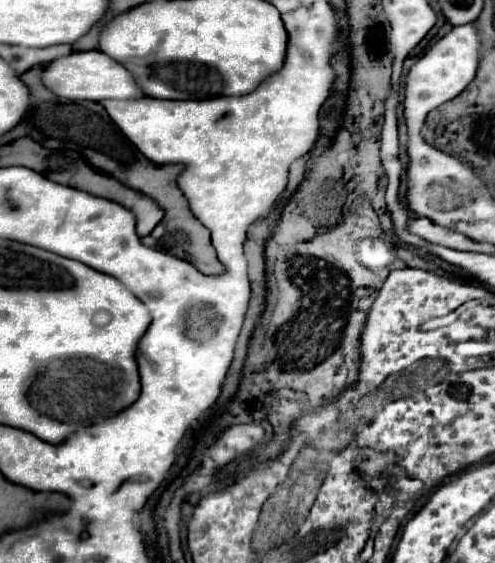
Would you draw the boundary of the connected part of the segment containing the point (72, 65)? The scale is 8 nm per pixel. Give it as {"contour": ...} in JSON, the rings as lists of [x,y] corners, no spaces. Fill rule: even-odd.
{"contour":[[[99,50],[71,52],[67,56],[59,56],[57,60],[47,64],[41,80],[53,94],[69,100],[105,100],[105,98],[131,100],[143,96],[131,72],[127,72],[119,62],[115,62],[113,58]]]}

